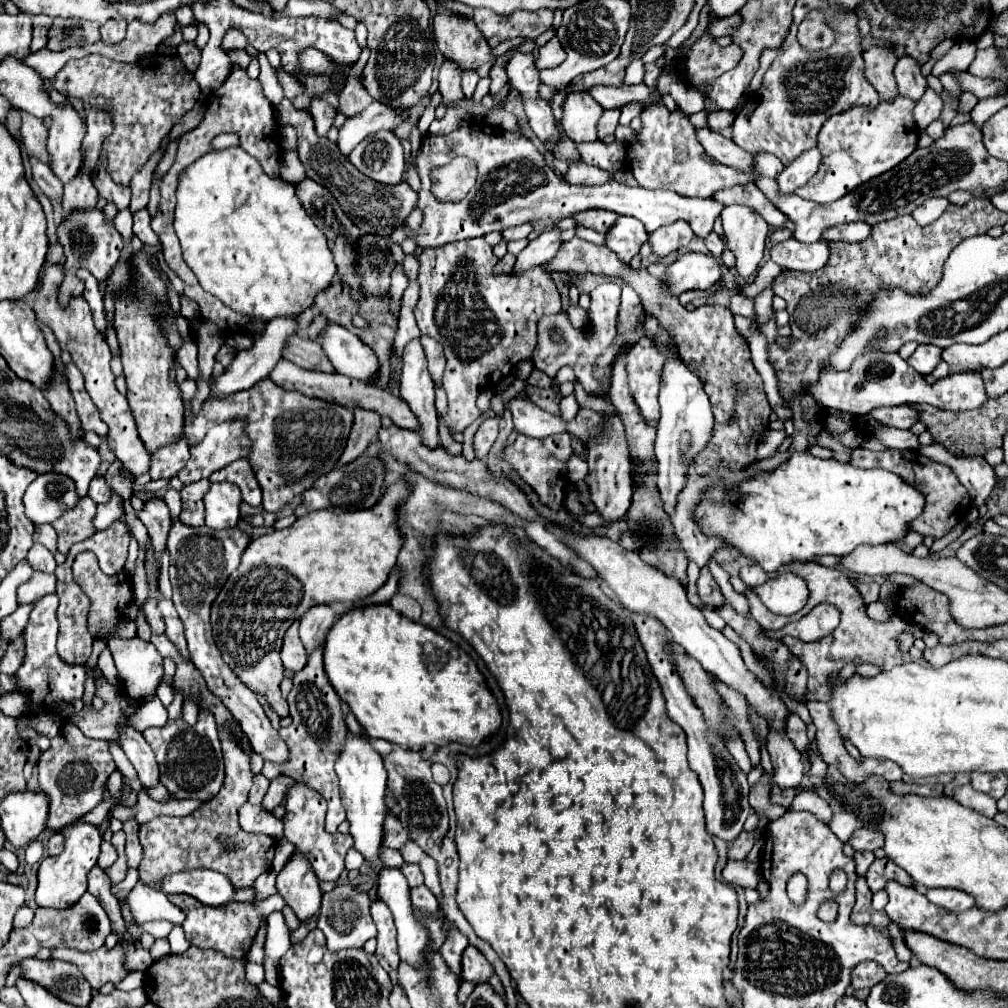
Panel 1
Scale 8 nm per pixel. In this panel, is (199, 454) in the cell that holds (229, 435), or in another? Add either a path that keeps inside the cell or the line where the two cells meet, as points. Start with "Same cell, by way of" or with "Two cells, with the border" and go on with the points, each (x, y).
Same cell, by way of (212, 438)

